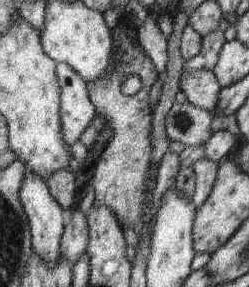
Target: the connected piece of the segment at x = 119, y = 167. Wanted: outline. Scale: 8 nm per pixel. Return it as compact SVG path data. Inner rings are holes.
M121 21L112 30L112 55L116 52L121 58L116 62L111 60L111 67L115 71L105 76L98 77L95 81L86 83L91 103L97 117L105 119L113 135L95 162L95 171L88 186L94 187L95 205L107 206L118 219L124 231L125 226L138 228L144 201L146 200L148 171L150 168L152 132L152 112L150 110L151 85L158 81L158 71L151 58L140 44L134 41L121 29ZM137 73L142 79L142 87L134 96L125 96L121 92L121 84L131 74Z

